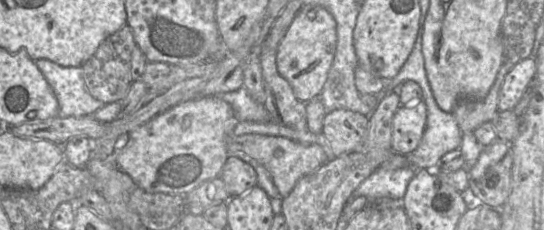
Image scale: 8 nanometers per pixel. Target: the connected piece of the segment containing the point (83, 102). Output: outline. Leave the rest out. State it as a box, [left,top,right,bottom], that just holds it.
[35,59,120,123]

